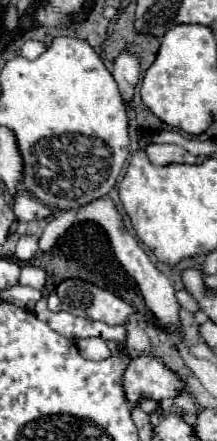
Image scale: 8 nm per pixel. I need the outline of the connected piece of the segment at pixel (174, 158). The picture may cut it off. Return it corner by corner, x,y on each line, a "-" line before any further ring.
149,144
145,148
147,158
155,166
167,166
167,164
195,164
197,158
189,154
185,148
177,144

